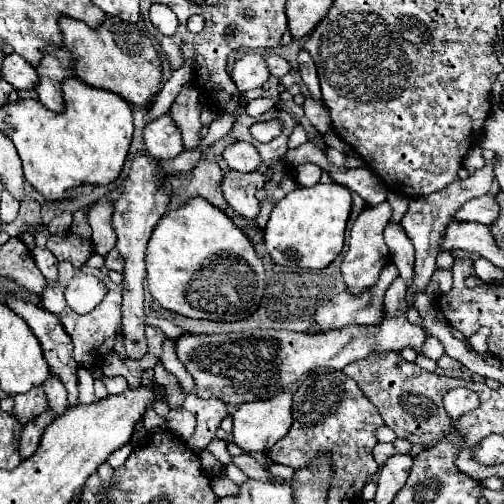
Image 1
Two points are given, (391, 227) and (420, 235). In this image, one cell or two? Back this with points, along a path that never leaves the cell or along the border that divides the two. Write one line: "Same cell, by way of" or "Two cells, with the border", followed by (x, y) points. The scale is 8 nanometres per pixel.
Two cells, with the border (400, 223), (415, 248), (415, 282), (413, 283), (413, 290)

